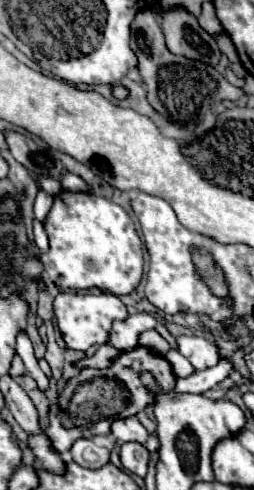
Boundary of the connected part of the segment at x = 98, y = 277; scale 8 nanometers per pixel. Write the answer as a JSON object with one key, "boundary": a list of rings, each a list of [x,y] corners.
{"boundary":[[[62,190],[54,196],[54,204],[44,220],[46,234],[50,240],[48,252],[40,256],[44,264],[46,276],[62,290],[88,290],[88,288],[100,288],[110,294],[130,294],[142,278],[142,242],[136,234],[136,228],[130,220],[130,216],[114,202],[96,196],[92,192],[68,192]]]}

